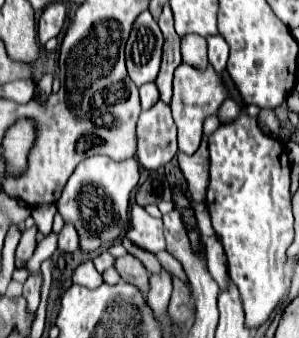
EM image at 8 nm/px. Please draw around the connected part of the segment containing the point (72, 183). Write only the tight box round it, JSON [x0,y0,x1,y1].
[57,155,139,253]

